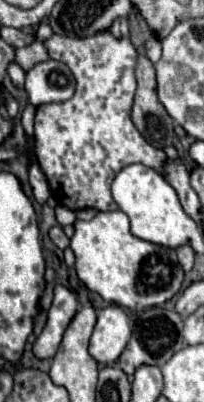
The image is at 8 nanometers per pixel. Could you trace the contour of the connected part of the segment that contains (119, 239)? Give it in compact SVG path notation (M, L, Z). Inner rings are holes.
M121 210L97 212L89 222L77 220L71 248L77 258L75 270L79 280L103 300L129 310L161 306L185 286L185 270L181 268L175 250L133 236L129 218Z

